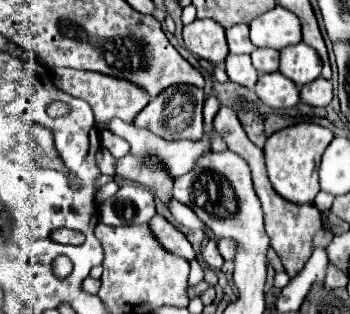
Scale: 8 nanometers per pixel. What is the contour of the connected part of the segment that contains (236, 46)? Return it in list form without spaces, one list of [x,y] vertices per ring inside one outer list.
[[[239,23],[227,29],[227,45],[229,53],[253,53],[255,45],[249,41],[249,25]]]

